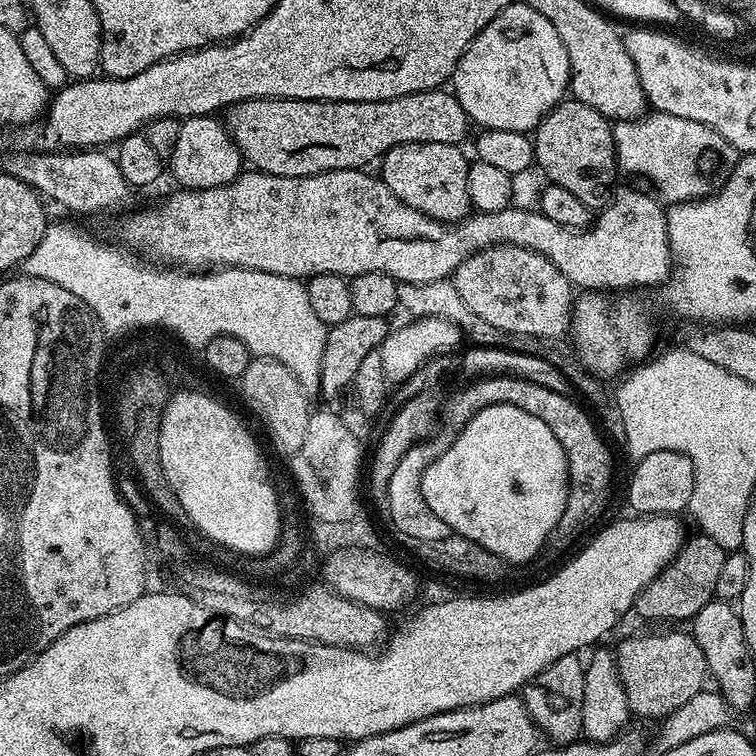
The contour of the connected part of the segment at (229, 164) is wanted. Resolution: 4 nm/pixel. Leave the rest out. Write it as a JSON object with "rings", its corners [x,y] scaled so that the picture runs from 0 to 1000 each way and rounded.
{"rings":[[[284,152],[251,153],[239,163],[235,188],[230,188],[225,208],[225,228],[228,222],[228,233],[239,250],[294,246],[317,231],[320,208],[315,193],[307,187],[300,168],[286,157]]]}

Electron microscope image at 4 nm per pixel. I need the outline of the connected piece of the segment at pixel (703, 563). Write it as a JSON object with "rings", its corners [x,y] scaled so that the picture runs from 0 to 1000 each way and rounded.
{"rings":[[[930,706],[911,708],[899,730],[844,786],[839,800],[840,813],[852,820],[905,820],[915,816],[947,788],[950,758],[955,755],[959,729],[944,712]]]}

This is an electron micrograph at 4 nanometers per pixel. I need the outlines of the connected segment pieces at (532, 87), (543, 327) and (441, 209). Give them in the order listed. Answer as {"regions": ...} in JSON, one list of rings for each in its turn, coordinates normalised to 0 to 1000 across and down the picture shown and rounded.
{"regions":[[[[673,3],[624,52],[622,61],[616,61],[595,102],[595,116],[626,165],[635,164],[630,167],[636,171],[702,176],[714,165],[714,157],[728,148],[733,139],[747,131],[755,103],[754,77],[749,77],[749,61],[743,61],[738,40],[733,40],[733,34],[728,34],[728,29],[717,24],[717,19],[712,19],[712,13],[706,13],[697,3]]],[[[649,323],[630,333],[611,352],[606,352],[595,366],[603,377],[606,389],[611,389],[611,399],[632,415],[632,421],[648,426],[648,431],[659,431],[659,437],[675,437],[680,442],[706,442],[706,447],[728,447],[741,450],[753,443],[757,433],[757,409],[759,406],[759,377],[747,368],[743,357],[728,347],[717,336],[700,328],[679,323]]],[[[558,188],[557,190],[521,193],[501,213],[500,231],[528,265],[537,267],[537,272],[542,272],[569,288],[582,291],[586,296],[602,296],[604,291],[614,290],[626,279],[622,267],[622,251],[616,251],[622,212],[620,208],[614,208],[614,198],[612,194],[602,190],[586,190],[585,188]]]]}

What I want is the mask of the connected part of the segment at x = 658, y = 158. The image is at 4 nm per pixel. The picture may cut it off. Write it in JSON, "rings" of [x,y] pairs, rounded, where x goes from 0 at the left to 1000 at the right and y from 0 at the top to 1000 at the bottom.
{"rings":[[[866,146],[844,159],[813,160],[810,200],[815,202],[815,221],[821,229],[835,234],[840,228],[857,228],[868,238],[866,258],[884,272],[940,258],[963,239],[976,210],[974,197],[955,177],[939,172],[939,167]]]}

